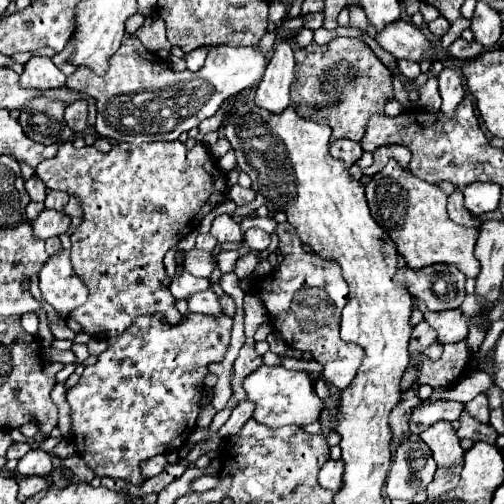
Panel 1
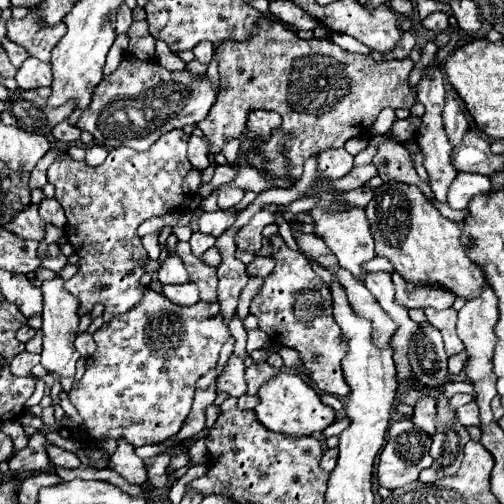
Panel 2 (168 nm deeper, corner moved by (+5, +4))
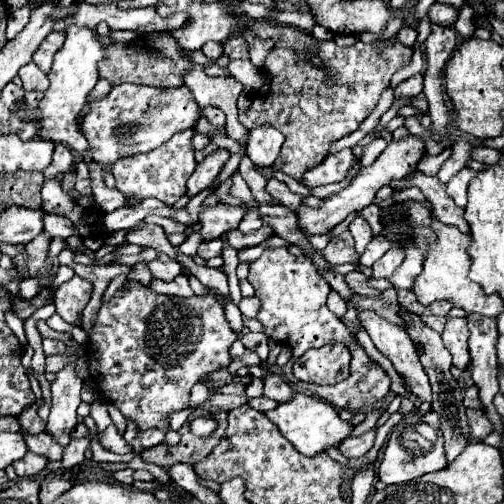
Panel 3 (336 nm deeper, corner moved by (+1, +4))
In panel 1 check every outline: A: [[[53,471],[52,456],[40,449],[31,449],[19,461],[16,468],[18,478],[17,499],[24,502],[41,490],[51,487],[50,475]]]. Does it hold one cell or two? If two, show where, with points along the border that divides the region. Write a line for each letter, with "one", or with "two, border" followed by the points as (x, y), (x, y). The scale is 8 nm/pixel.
A: two, border (20, 477), (28, 475), (47, 477)

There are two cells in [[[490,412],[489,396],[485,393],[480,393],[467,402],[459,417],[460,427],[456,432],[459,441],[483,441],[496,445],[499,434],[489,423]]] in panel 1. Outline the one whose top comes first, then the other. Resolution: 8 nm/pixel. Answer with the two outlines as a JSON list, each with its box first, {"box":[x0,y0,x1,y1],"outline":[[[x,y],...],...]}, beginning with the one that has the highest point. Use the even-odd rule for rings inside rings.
[{"box":[465,393,491,423],"outline":[[[480,393],[473,400],[465,405],[467,415],[474,417],[475,420],[489,423],[491,408],[489,405],[489,396],[485,393]]]},{"box":[456,409,499,445],"outline":[[[463,409],[459,417],[460,427],[456,434],[459,441],[464,443],[466,440],[472,440],[472,442],[487,442],[492,445],[496,445],[496,440],[499,436],[496,429],[490,425],[490,423],[483,423],[482,421],[475,420],[474,417],[467,415],[467,411]]]}]

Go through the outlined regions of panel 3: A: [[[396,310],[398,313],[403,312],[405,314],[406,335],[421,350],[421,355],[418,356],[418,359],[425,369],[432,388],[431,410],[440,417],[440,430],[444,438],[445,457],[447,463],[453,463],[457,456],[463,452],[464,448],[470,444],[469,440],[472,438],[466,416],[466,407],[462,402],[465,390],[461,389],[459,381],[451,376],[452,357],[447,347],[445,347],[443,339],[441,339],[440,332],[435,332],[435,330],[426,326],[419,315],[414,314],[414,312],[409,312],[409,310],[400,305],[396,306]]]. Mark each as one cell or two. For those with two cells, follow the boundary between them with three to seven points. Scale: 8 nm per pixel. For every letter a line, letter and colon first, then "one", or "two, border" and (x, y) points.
A: one

